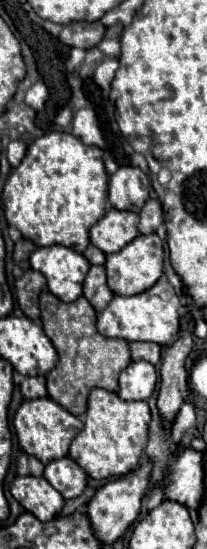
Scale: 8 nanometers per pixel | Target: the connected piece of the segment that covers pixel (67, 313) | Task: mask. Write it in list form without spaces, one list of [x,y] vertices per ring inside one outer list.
[[[45,291],[41,293],[39,307],[43,331],[51,337],[51,343],[59,353],[55,369],[47,373],[47,393],[55,403],[79,417],[87,409],[87,395],[91,389],[101,387],[113,393],[117,391],[117,377],[131,361],[129,345],[123,339],[109,339],[97,333],[95,309],[85,297],[79,297],[73,303],[63,303],[53,293]]]

